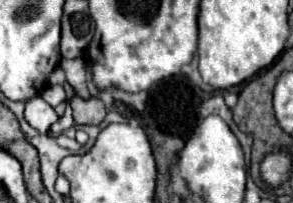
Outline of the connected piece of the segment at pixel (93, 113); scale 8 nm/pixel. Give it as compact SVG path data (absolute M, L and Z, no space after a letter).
M71 98L69 102L73 110L73 124L95 124L99 126L107 114L105 104L101 100L81 100L81 98Z

